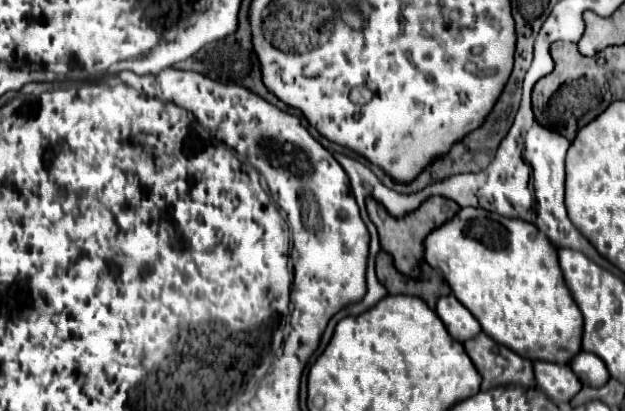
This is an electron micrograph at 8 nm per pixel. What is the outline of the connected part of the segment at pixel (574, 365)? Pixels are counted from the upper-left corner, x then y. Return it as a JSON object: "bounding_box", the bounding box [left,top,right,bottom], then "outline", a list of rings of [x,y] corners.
{"bounding_box":[569,351,609,387],"outline":[[[581,351],[577,353],[569,367],[573,369],[573,373],[579,377],[581,383],[585,385],[591,385],[591,387],[601,387],[607,379],[609,379],[609,371],[605,367],[605,363],[593,355],[593,353],[587,353],[587,351]]]}

